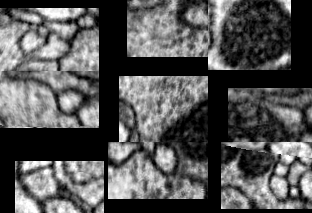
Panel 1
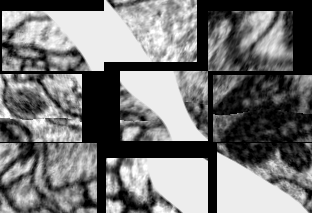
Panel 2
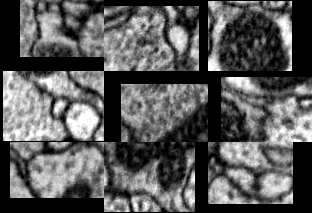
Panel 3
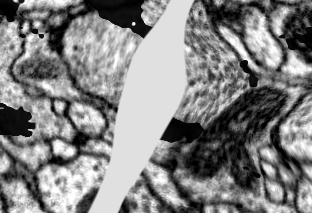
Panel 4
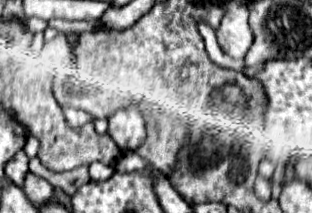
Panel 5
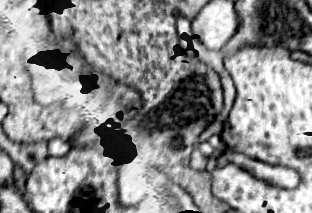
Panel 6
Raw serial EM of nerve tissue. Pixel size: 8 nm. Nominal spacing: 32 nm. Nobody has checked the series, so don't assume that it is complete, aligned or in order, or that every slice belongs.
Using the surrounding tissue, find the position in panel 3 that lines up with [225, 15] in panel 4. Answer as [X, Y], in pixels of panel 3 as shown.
[185, 22]

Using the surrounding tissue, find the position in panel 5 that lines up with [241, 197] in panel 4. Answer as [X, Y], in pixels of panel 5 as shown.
[230, 197]

